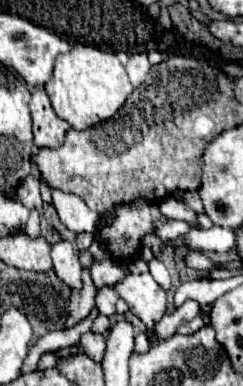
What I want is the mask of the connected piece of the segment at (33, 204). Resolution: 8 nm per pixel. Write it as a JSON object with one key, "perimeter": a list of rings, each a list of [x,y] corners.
{"perimeter":[[[30,175],[26,177],[26,181],[22,181],[22,185],[18,187],[18,193],[16,193],[18,201],[30,209],[38,209],[44,205],[42,197],[40,197],[40,191],[38,191],[38,177],[36,175]]]}

